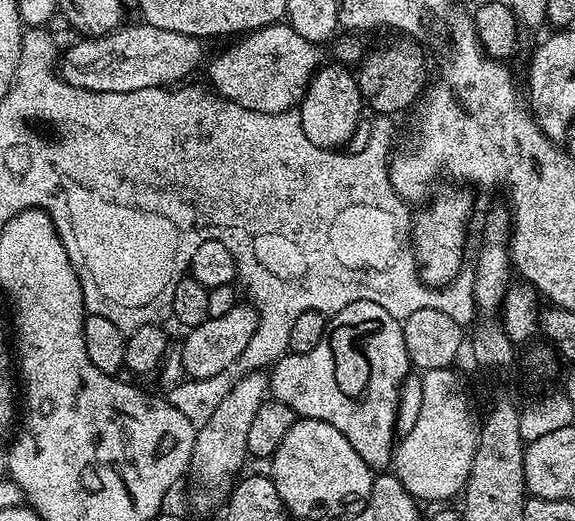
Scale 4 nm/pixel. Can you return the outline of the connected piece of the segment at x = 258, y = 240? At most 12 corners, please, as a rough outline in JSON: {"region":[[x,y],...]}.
{"region":[[25,27],[24,116],[68,176],[217,240],[269,369],[300,314],[478,316],[420,279],[396,132],[314,146],[167,87],[91,92]]}

